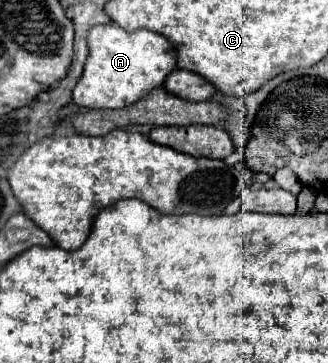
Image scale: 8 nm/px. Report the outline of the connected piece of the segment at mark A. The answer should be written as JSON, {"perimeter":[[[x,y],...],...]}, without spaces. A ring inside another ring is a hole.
{"perimeter":[[[109,22],[93,26],[87,34],[87,60],[83,74],[75,84],[71,98],[83,108],[123,108],[137,102],[149,90],[159,88],[165,76],[175,68],[175,50],[167,38],[151,30],[127,32]]]}

